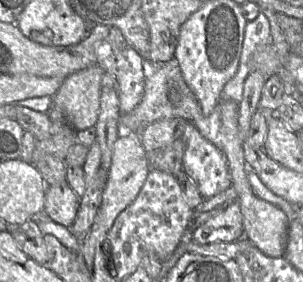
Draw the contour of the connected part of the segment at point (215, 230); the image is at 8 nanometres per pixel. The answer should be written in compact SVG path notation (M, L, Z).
M235 201L223 212L196 228L192 238L198 244L232 243L242 239L244 235L240 205Z

